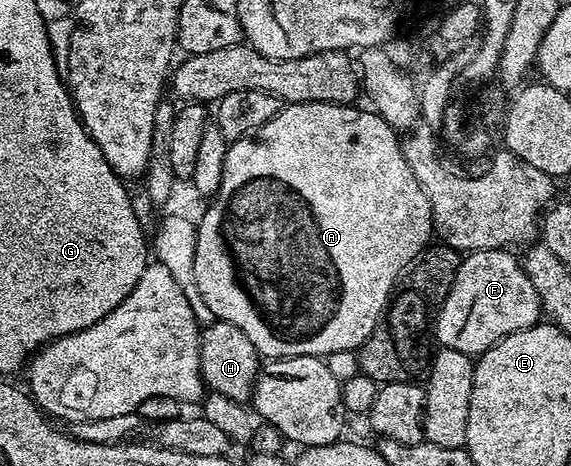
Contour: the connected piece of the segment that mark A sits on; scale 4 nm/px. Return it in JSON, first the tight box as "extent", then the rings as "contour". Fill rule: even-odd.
{"extent":[193,102,433,359],"contour":[[[292,102],[278,110],[253,136],[234,139],[227,148],[225,172],[221,176],[219,190],[208,201],[211,203],[207,211],[197,218],[196,259],[193,260],[197,288],[205,304],[209,304],[212,319],[237,324],[237,328],[241,328],[241,332],[253,340],[264,359],[325,356],[329,352],[342,350],[358,351],[375,331],[376,324],[386,311],[396,289],[395,281],[399,273],[406,271],[428,249],[427,241],[433,238],[431,205],[425,192],[421,192],[417,176],[413,176],[413,168],[409,168],[405,160],[400,135],[374,109],[358,110],[357,107],[355,104],[337,102]]]}

